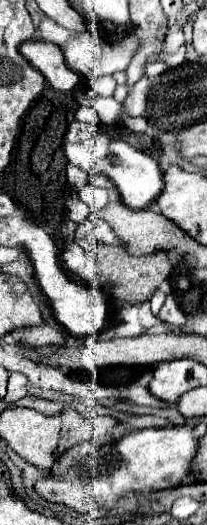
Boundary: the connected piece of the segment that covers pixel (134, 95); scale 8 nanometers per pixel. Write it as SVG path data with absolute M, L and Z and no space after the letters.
M143 76L133 88L129 90L127 98L121 104L121 118L129 116L143 116L145 114L145 98L149 96L149 80Z

